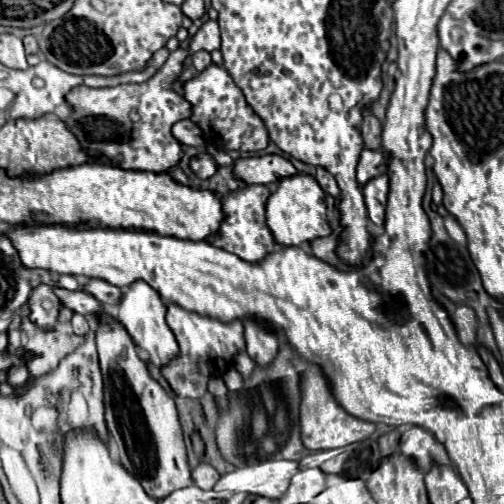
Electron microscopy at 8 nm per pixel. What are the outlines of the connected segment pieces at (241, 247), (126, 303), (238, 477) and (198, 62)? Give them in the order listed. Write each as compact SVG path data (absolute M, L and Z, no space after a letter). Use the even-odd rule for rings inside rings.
M246 186L240 192L232 192L222 198L224 204L224 222L216 236L210 236L208 242L214 246L222 246L224 250L240 256L246 262L258 262L266 254L274 252L274 238L266 226L266 200L270 190L266 186Z
M140 280L140 282L134 282L132 286L128 286L128 290L124 292L124 296L120 300L118 320L122 322L126 332L132 336L132 340L150 354L150 362L154 366L164 368L164 366L168 366L168 362L172 362L172 358L178 356L178 342L176 342L170 326L166 324L166 304L162 302L160 294L156 290L152 290L150 284Z
M266 460L254 466L244 466L224 474L214 490L222 492L248 492L266 498L282 498L288 490L290 478L298 472L298 462L288 460Z
M200 50L200 52L196 52L196 54L192 56L192 64L194 64L196 72L202 72L204 68L208 68L208 66L212 64L212 60L210 60L210 54L208 54L206 50Z

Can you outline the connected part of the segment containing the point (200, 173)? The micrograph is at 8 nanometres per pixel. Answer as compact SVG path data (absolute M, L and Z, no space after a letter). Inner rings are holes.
M200 152L198 156L194 156L194 158L190 160L190 170L192 170L198 178L206 180L206 178L210 178L210 176L216 172L216 162L214 162L206 152Z

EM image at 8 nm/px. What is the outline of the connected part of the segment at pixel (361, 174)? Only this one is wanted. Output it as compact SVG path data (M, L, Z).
M364 148L360 154L358 174L356 174L360 186L364 186L370 178L380 176L380 174L388 174L388 156L382 150Z

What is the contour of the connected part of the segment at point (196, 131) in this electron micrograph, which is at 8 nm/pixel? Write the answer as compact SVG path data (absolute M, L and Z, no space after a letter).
M180 120L180 122L176 122L172 126L172 134L182 144L188 144L188 146L194 146L194 148L204 148L206 146L202 130L192 120Z

